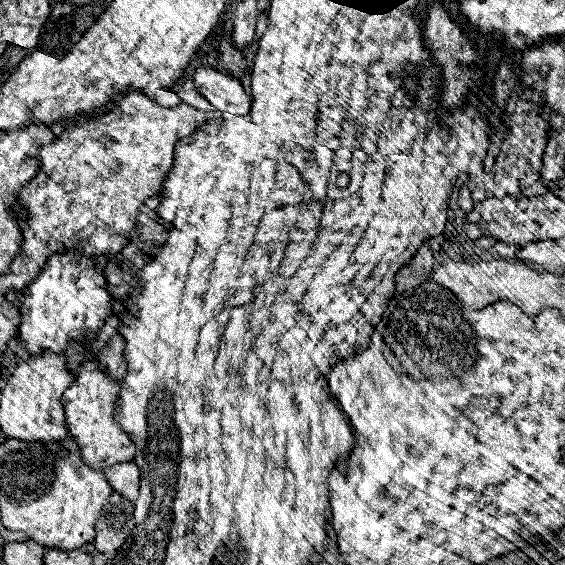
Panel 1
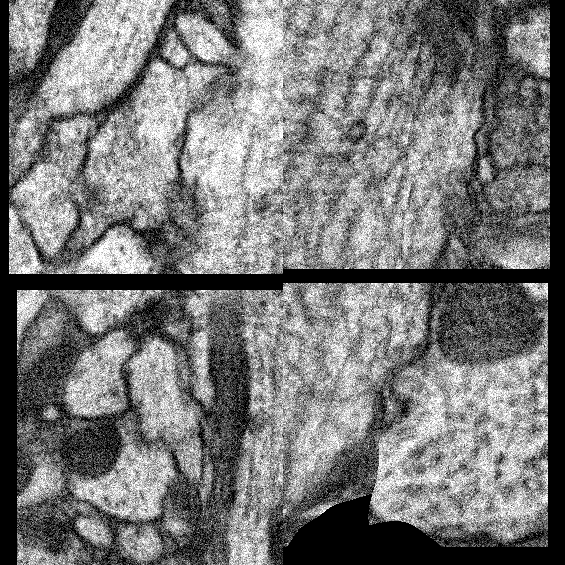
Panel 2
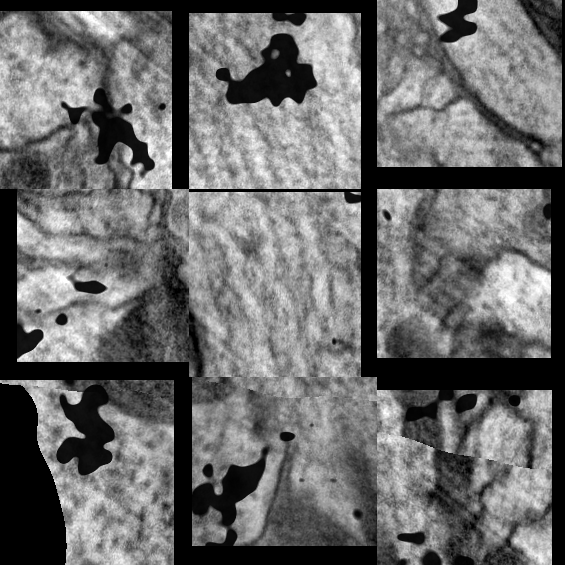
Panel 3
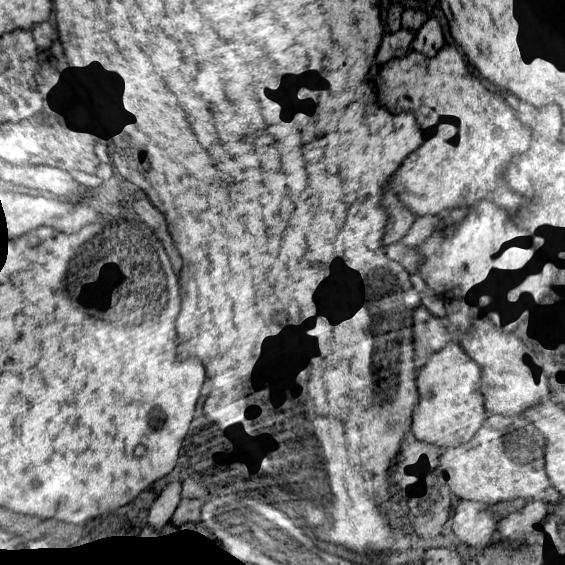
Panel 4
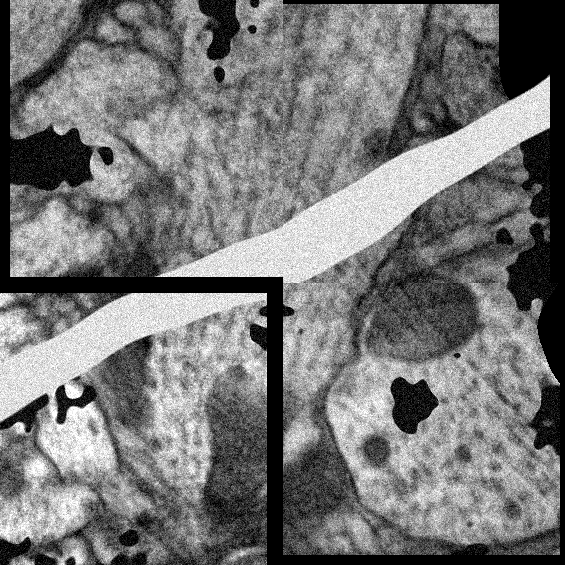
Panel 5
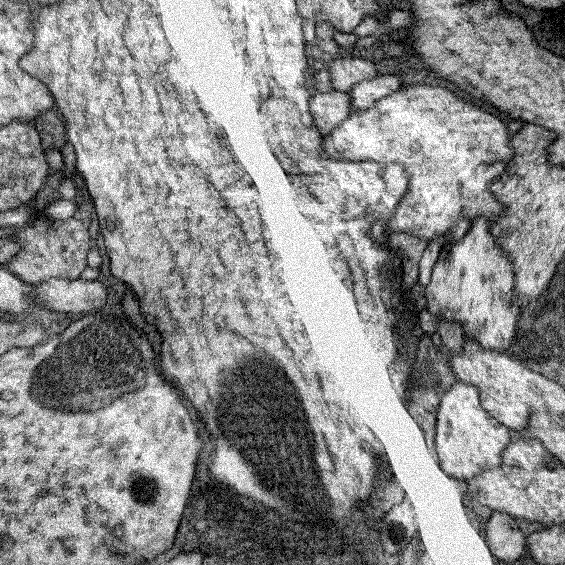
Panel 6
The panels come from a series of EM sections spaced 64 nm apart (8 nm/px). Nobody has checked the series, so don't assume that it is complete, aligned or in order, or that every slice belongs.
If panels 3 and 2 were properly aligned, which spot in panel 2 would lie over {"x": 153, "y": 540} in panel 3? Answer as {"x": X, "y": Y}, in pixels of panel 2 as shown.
{"x": 482, "y": 486}

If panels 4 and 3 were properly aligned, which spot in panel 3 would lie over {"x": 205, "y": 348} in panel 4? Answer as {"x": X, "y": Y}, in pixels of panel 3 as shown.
{"x": 284, "y": 415}

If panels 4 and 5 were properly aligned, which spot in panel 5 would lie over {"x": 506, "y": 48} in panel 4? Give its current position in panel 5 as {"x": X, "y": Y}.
{"x": 16, "y": 41}

